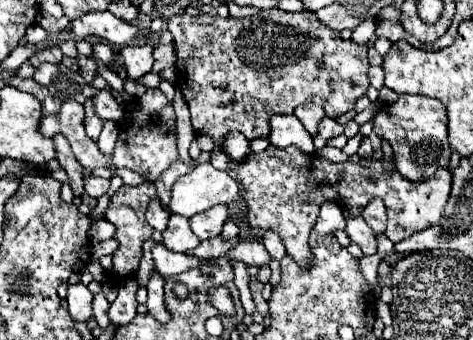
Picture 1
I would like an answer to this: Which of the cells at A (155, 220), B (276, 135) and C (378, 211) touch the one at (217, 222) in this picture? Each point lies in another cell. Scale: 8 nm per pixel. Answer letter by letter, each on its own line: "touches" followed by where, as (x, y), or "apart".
A: apart
B: apart
C: apart

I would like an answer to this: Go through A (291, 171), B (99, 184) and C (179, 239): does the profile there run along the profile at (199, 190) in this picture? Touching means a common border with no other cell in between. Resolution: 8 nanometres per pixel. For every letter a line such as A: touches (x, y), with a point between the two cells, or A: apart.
A: touches (237, 182)
B: apart
C: touches (180, 215)

